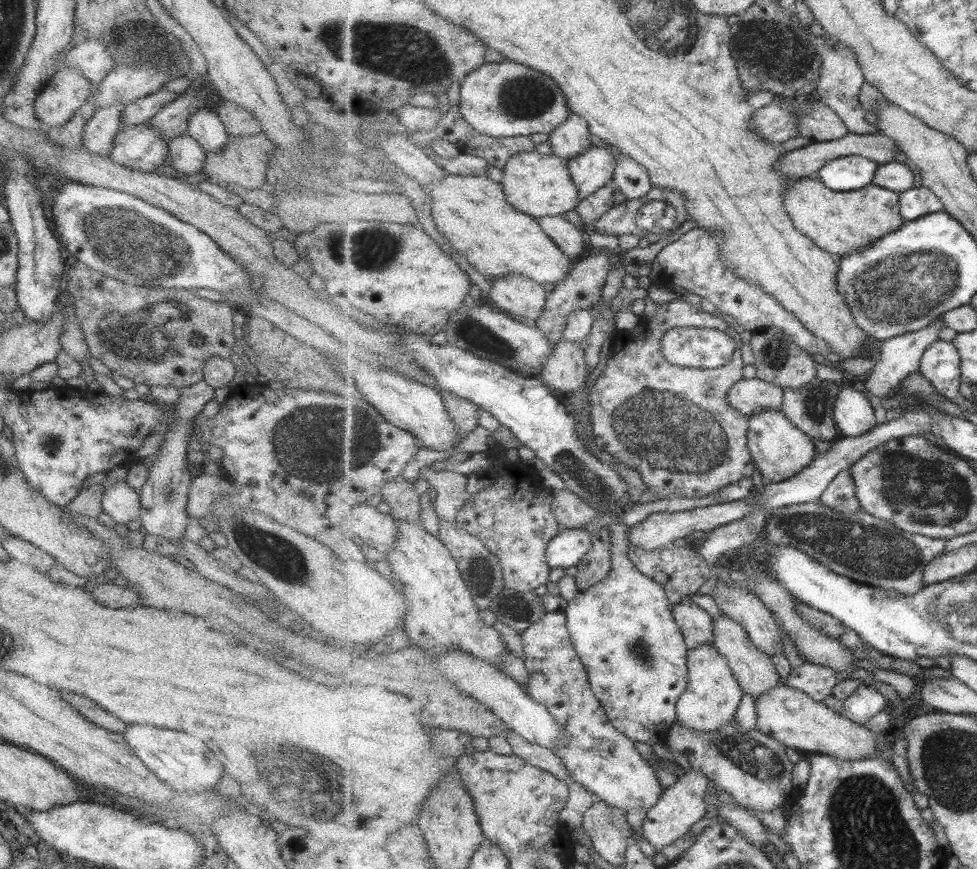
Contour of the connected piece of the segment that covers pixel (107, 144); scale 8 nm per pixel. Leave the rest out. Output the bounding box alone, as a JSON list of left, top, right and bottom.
[82,102,124,155]

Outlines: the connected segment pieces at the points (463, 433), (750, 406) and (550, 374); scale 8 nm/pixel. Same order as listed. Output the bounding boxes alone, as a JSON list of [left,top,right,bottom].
[[444,391,479,440],[729,378,784,418],[538,339,589,393]]

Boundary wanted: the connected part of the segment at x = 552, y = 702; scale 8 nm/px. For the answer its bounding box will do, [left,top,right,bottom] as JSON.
[522,612,665,811]

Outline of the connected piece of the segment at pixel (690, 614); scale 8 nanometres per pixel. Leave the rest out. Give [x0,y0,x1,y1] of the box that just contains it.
[673,598,714,648]

